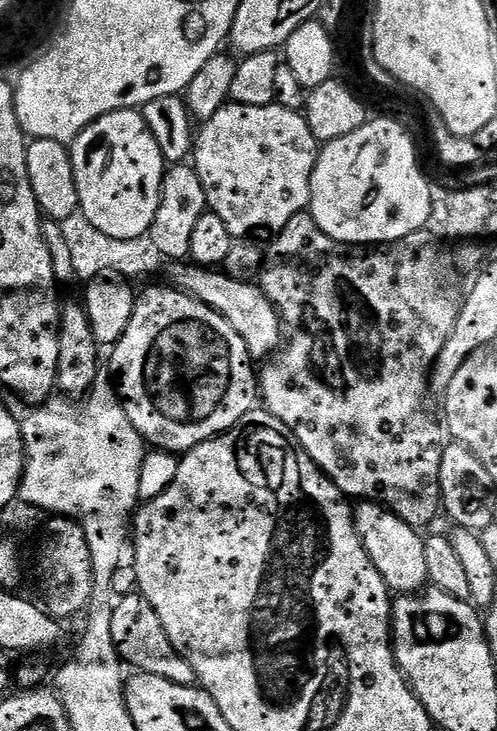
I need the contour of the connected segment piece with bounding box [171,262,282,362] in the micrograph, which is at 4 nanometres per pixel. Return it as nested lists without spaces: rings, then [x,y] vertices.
[[[180,262],[173,268],[176,269],[172,272],[171,283],[181,292],[200,300],[218,314],[222,314],[222,318],[226,318],[226,322],[230,322],[230,326],[234,326],[234,330],[238,330],[242,342],[246,342],[248,354],[253,361],[267,361],[281,347],[282,321],[280,314],[276,307],[268,301],[264,291],[255,283],[236,280],[223,270],[217,270],[212,266],[197,266],[192,262]]]

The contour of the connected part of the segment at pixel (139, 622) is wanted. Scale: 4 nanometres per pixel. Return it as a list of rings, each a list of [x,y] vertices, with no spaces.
[[[125,594],[118,610],[114,611],[111,631],[113,644],[117,648],[117,654],[125,665],[137,673],[145,672],[154,674],[158,678],[166,678],[166,682],[178,682],[179,684],[197,683],[194,666],[186,660],[184,655],[174,646],[170,640],[170,634],[166,634],[166,626],[162,626],[162,618],[150,606],[145,596],[139,594]]]

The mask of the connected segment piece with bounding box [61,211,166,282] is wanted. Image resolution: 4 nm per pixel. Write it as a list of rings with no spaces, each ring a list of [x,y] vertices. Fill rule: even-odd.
[[[81,211],[75,212],[70,218],[61,221],[61,224],[72,255],[76,277],[81,281],[92,280],[111,271],[111,268],[115,268],[117,273],[124,276],[125,279],[135,280],[134,278],[150,276],[165,265],[164,255],[155,245],[151,235],[139,236],[136,239],[112,241],[109,235],[103,234],[102,230],[98,230]],[[110,247],[115,248],[117,252],[110,255]]]

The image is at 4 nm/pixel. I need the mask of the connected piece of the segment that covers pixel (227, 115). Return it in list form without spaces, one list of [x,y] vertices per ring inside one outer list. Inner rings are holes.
[[[227,103],[214,118],[203,121],[201,130],[194,140],[194,167],[202,186],[206,190],[206,198],[211,212],[218,214],[222,222],[226,222],[226,230],[230,230],[233,238],[248,238],[253,234],[251,232],[260,232],[263,228],[269,228],[272,234],[280,232],[294,218],[294,214],[305,211],[312,203],[312,171],[316,165],[318,155],[318,142],[306,122],[303,111],[295,112],[289,108],[283,108],[280,104],[267,104],[266,106],[242,106],[241,104]]]

